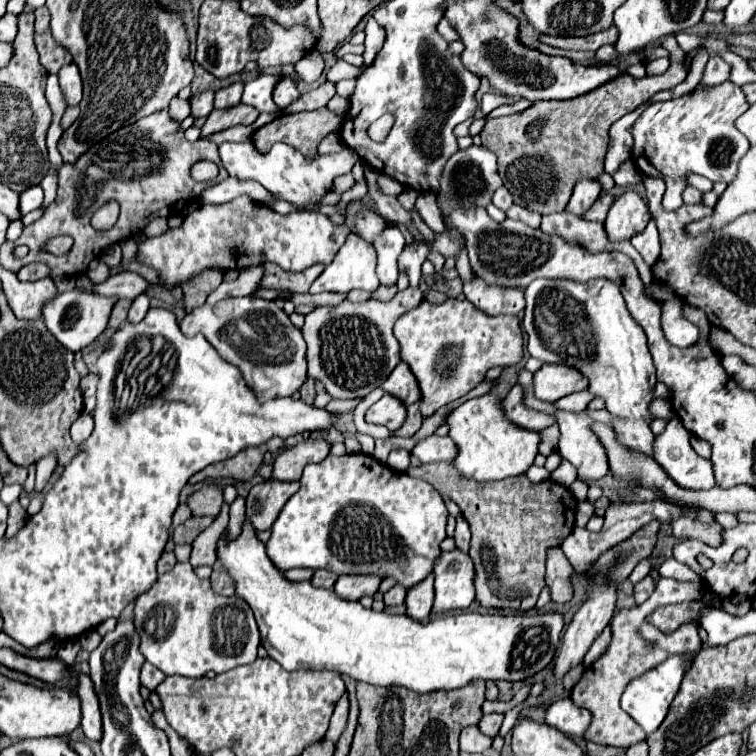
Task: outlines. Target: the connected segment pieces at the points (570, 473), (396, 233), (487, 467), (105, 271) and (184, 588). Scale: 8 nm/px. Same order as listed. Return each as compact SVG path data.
M561 459L559 467L551 473L551 479L563 487L569 487L575 479L577 479L577 473L575 473L575 467L569 465L565 459Z
M361 203L361 209L353 217L355 233L373 245L377 251L377 277L383 285L393 285L397 281L397 259L405 247L405 237L397 223L385 223L385 219Z
M483 395L457 407L449 417L449 437L457 443L457 459L453 467L465 477L475 481L501 481L511 475L525 473L537 455L539 433L521 429L505 419L497 395Z
M95 259L89 264L87 275L94 283L102 283L110 277L110 269L101 259Z
M177 563L171 571L161 575L147 593L135 599L133 623L141 639L141 653L165 675L203 677L209 669L215 673L223 673L233 667L253 663L257 659L257 647L261 643L251 607L237 595L233 597L215 595L209 579L195 577L189 563Z

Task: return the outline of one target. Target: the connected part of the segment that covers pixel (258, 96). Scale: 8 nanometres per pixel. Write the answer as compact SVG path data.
M259 75L257 79L245 83L245 91L243 91L243 103L255 107L259 113L279 113L277 105L273 105L273 89L277 87L277 83L283 79L285 75Z

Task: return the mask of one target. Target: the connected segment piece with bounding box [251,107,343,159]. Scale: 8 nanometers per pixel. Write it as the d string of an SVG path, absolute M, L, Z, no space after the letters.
M321 107L315 111L301 111L301 113L293 113L293 115L285 113L285 115L279 115L277 119L273 119L271 123L263 125L261 129L257 129L253 133L251 141L253 141L255 149L261 153L267 153L273 147L273 143L283 141L283 143L295 147L297 151L301 151L303 155L309 155L309 159L313 159L313 155L317 155L317 147L319 147L321 139L327 137L329 133L337 131L341 127L341 123L343 123L343 117L331 113L327 107Z

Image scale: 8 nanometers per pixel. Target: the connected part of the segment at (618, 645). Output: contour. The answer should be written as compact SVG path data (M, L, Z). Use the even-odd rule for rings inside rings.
M659 579L653 595L645 603L631 607L631 609L621 609L613 617L613 621L611 621L613 639L611 639L607 653L585 669L581 681L571 691L573 703L589 709L593 713L593 721L591 721L587 733L583 735L587 741L595 741L599 745L613 745L613 747L631 747L633 743L647 739L643 729L637 727L637 723L633 723L633 719L629 719L629 715L619 705L619 697L621 697L625 685L633 677L643 675L645 671L661 665L661 661L665 661L673 655L693 657L701 647L701 637L699 637L699 625L695 621L683 623L679 629L675 629L669 635L657 633L655 637L647 637L647 633L643 631L647 627L645 617L659 607L665 607L671 603L689 603L697 597L701 597L701 585L697 585L697 583L681 583L677 579ZM647 641L653 641L655 647L647 647Z

